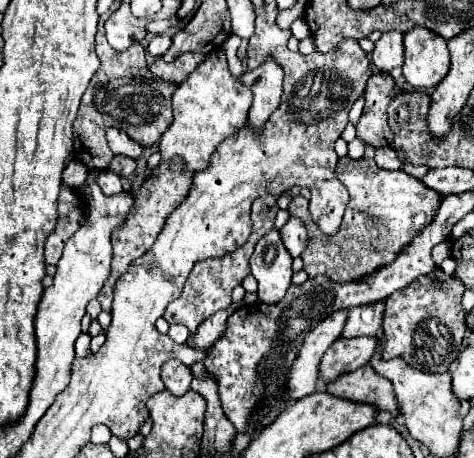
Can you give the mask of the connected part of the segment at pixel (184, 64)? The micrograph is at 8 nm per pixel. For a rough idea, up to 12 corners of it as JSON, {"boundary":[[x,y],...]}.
{"boundary":[[183,53],[171,63],[153,59],[159,79],[181,83],[203,61],[203,53]]}

